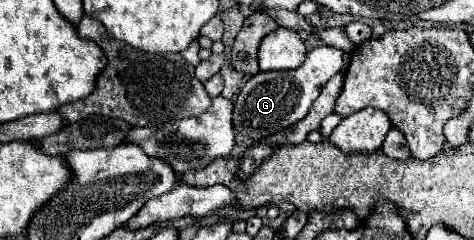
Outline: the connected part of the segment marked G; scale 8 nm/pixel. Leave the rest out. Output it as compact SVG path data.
M321 45L321 47L311 49L305 63L297 69L271 71L271 73L259 71L245 83L245 87L241 89L241 93L235 101L235 109L233 109L235 129L243 137L261 141L263 137L275 135L277 131L295 125L309 113L309 107L319 97L325 83L335 73L339 73L341 67L343 67L343 51L329 47L329 45Z

